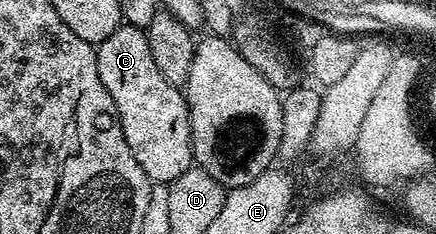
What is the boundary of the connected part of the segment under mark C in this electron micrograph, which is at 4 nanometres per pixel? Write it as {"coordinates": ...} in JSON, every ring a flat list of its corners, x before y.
{"coordinates":[[121,24,105,41,98,43,97,72,101,76,101,84,113,96,115,107,119,113,119,123,125,132,125,140,137,156,137,164,145,172,145,176,155,184,169,184,181,176,193,165,193,151,191,149,191,113,187,107,187,99,180,87,169,84,165,76,157,69,153,61,153,52,149,52,149,40,146,33,138,26]]}

